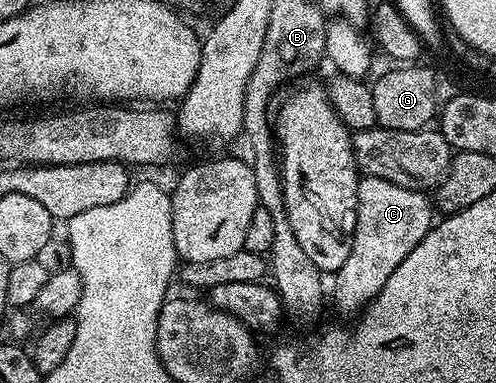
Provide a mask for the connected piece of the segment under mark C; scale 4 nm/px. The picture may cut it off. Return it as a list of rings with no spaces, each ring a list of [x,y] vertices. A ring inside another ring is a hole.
[[[362,175],[358,181],[358,216],[352,237],[352,249],[348,261],[340,265],[333,276],[332,299],[346,315],[357,316],[369,303],[377,299],[380,289],[396,273],[400,261],[424,241],[436,222],[430,208],[431,196],[425,191],[404,189],[404,185],[392,185],[380,177]]]

